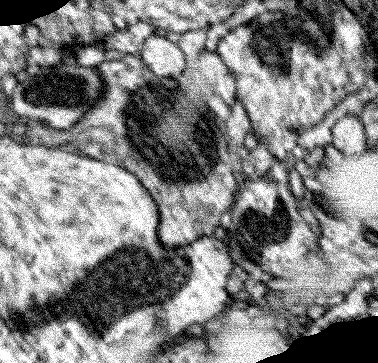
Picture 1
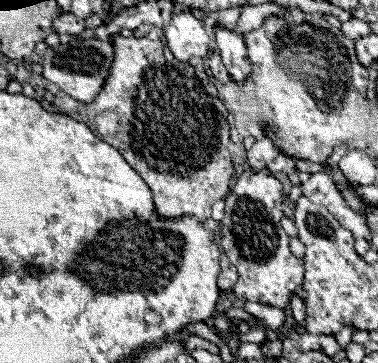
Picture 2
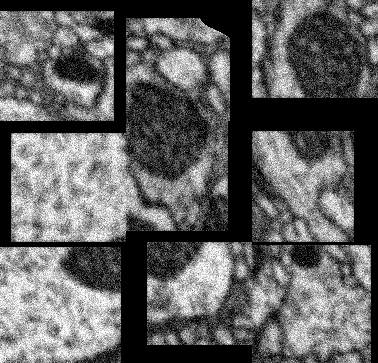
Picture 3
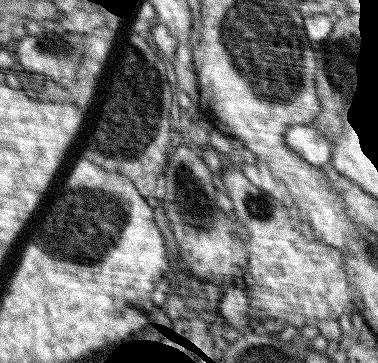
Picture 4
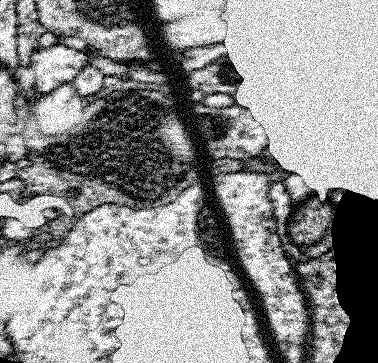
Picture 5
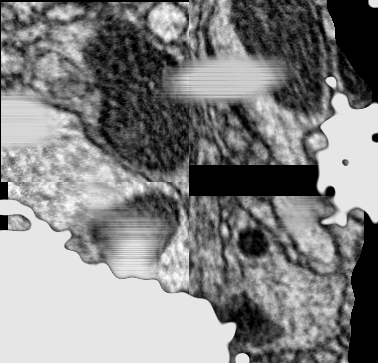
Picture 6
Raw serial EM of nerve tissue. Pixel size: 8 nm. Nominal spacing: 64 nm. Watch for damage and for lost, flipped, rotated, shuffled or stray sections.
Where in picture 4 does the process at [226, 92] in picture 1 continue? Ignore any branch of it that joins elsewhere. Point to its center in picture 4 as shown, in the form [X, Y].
[173, 10]

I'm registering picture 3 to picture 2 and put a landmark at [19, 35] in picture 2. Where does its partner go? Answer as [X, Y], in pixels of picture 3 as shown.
[23, 44]

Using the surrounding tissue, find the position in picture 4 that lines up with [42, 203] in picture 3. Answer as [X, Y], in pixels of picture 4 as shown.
[16, 183]

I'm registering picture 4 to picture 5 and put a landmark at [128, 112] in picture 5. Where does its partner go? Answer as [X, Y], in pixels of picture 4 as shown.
[148, 81]

